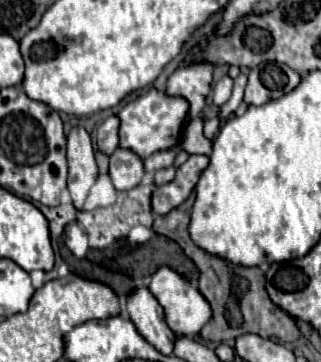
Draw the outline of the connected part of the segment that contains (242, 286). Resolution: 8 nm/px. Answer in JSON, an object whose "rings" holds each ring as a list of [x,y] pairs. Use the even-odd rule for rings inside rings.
{"rings":[[[173,209],[167,215],[157,215],[153,229],[157,233],[167,235],[169,239],[177,241],[181,245],[181,249],[195,261],[195,265],[201,271],[199,291],[205,295],[205,299],[213,307],[213,317],[201,329],[201,337],[205,341],[225,343],[225,341],[237,339],[243,333],[257,333],[261,337],[275,337],[277,335],[277,339],[281,339],[281,341],[295,341],[301,335],[297,325],[295,325],[295,319],[291,319],[283,309],[273,305],[273,301],[269,299],[269,295],[265,291],[265,275],[263,275],[261,267],[235,265],[223,257],[211,255],[211,253],[195,247],[195,243],[189,237],[189,231],[187,231],[189,221],[191,221],[189,211]],[[275,325],[277,325],[277,333],[275,333]]]}

